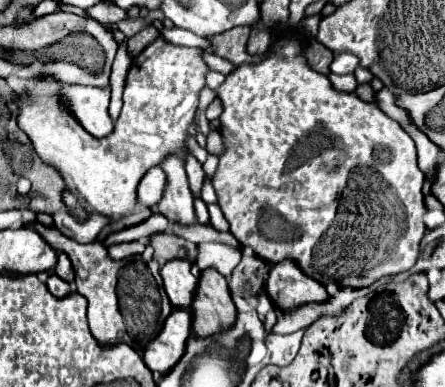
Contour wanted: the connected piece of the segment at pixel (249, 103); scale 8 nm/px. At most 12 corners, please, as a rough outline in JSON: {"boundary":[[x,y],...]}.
{"boundary":[[284,35],[218,87],[212,181],[266,263],[408,271],[424,173]]}

